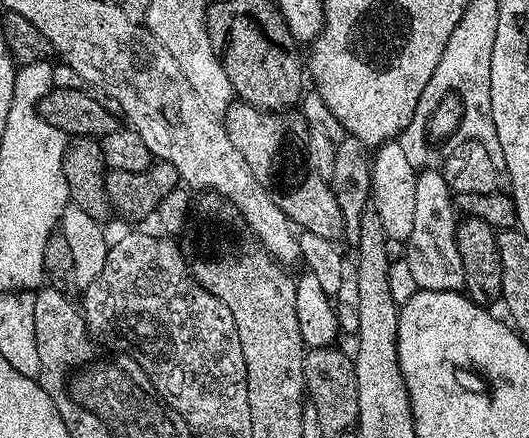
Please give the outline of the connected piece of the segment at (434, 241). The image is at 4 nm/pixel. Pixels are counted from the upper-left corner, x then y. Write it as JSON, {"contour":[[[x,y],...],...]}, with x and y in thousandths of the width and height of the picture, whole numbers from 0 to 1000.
{"contour":[[[807,379],[786,400],[784,493],[781,534],[766,553],[766,591],[792,662],[866,667],[881,651],[879,607],[871,607],[871,571],[864,571],[860,516],[864,477],[856,441],[828,381]]]}

